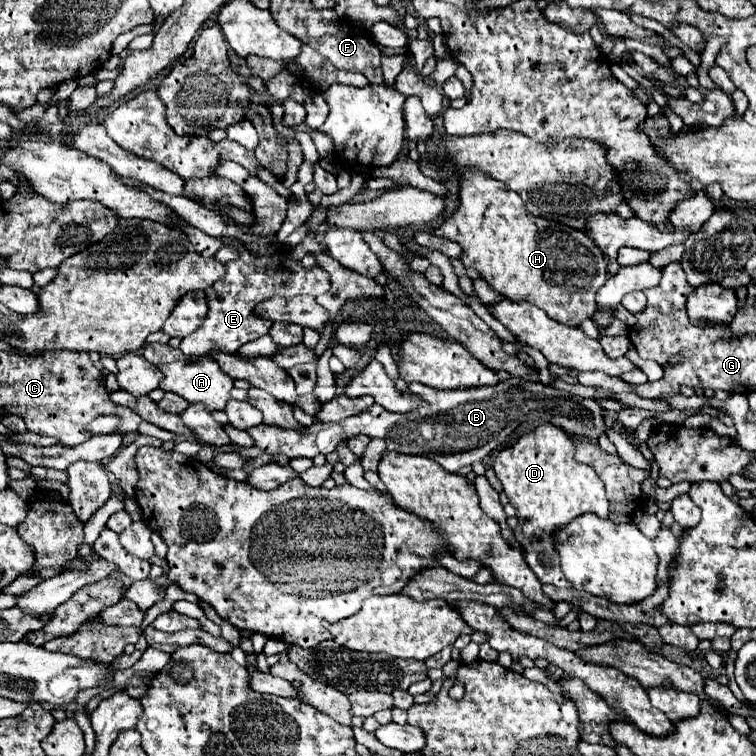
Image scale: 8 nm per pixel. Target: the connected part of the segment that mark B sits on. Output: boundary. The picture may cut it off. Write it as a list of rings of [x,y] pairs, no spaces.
[[[515,377],[501,381],[499,385],[479,389],[431,389],[413,383],[413,393],[417,393],[425,405],[413,409],[411,413],[391,413],[381,405],[373,403],[359,415],[347,417],[347,421],[313,423],[305,429],[305,433],[291,433],[287,429],[279,429],[265,423],[247,429],[247,433],[251,433],[255,447],[259,447],[267,455],[311,459],[319,453],[327,455],[335,451],[341,441],[363,433],[367,437],[385,439],[389,451],[427,455],[451,473],[459,471],[465,465],[473,465],[475,461],[481,461],[493,451],[497,451],[517,431],[521,423],[551,423],[565,429],[571,437],[579,437],[579,441],[597,441],[603,433],[607,433],[603,417],[605,409],[599,405],[599,401],[569,395],[543,383],[519,381]]]

